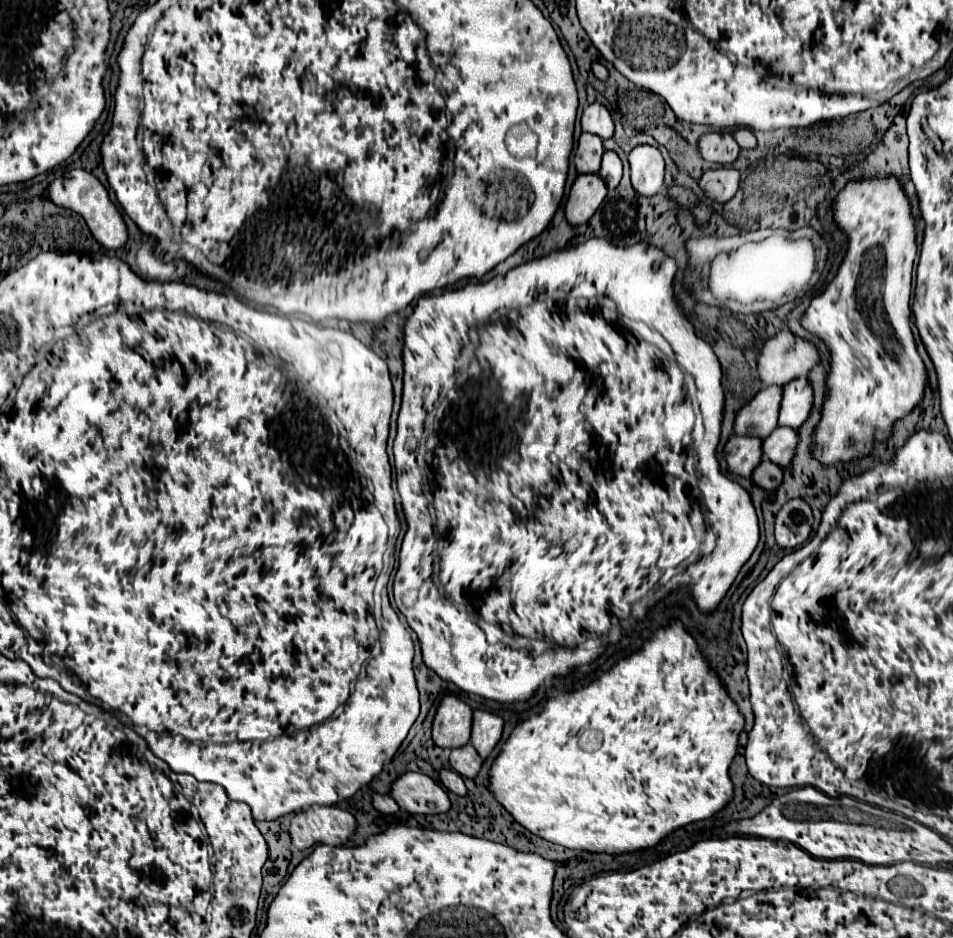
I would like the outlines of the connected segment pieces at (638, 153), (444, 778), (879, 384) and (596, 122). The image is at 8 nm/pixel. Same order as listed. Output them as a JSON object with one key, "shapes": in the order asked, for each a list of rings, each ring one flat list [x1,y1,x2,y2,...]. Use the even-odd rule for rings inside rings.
{"shapes":[[[637,146,629,152,631,182,643,196,655,196,665,180,665,160,655,146]],[[441,770,441,772,439,772,439,778,441,778,441,782,443,782,451,792,455,792,455,794,459,794,459,796,465,796,465,794,467,794,467,786,465,786,463,778,461,778,457,772,453,772,453,770]],[[871,178,849,182,837,196,833,208,835,222,849,234,849,248,839,268,839,274,827,286,825,292,811,300,801,324,817,334,831,350,831,372,827,378,829,398,819,428,815,430,817,450,815,456,821,464,835,464,841,460,853,460,865,456,873,448,873,436,877,430,891,434,893,424,909,414,923,398,925,366,915,350,911,326,909,326,909,292,911,292,911,268,917,256,915,246,915,222,911,218,911,206,897,178]],[[593,102,583,110,581,128,585,132,593,132,593,134,601,136,603,140,613,138,613,134,615,134,615,124,613,124,611,112,599,102]]]}

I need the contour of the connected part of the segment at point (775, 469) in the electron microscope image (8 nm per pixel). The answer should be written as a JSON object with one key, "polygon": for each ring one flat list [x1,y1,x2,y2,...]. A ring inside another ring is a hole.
{"polygon":[[765,458,753,472,753,482,759,484,763,490,775,490,783,482,783,468]]}

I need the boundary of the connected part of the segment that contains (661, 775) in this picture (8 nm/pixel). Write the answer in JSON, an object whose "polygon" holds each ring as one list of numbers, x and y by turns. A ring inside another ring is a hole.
{"polygon":[[673,622,665,630,659,630,639,652,621,660,615,668,601,674,589,686,575,690,575,692,557,690,555,694,551,694,543,712,535,718,521,722,513,730,509,740,501,746,501,752,491,766,491,790,495,792,497,800,505,806,505,810,509,810,509,814,519,824,523,824,529,832,533,832,553,844,561,844,561,846,573,848,573,850,587,850,587,852,607,852,607,854,633,852,633,850,655,846,675,828,681,828,681,826,697,822,697,820,711,818,717,810,721,810,731,800,733,784,731,784,731,778,727,772,729,772,729,764,737,752,737,738,739,738,741,730,743,730,743,716,739,714,739,708,735,706,735,702,731,702,731,698,725,692,725,688,721,686,719,678,709,670,693,636,683,628,681,622]]}

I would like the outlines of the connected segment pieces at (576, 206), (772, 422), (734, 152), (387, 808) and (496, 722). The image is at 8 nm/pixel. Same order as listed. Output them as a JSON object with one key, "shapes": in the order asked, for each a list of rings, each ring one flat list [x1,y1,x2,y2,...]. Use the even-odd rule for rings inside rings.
{"shapes":[[[579,174,565,206,567,220,573,226,589,222,605,200,607,192,607,182,599,174]],[[781,386,763,388,747,406,743,406,743,410,739,410,735,420,735,434,767,438,777,428,781,400]],[[709,132,699,140,699,152,709,162,729,166,737,160,741,148,729,132]],[[375,794,373,796,373,806,379,812,383,812,383,814,397,814,399,812,399,804,391,796,379,796,379,794]],[[475,710,473,712,473,732,471,744,483,760,487,760,503,736,503,720,491,712]]]}

